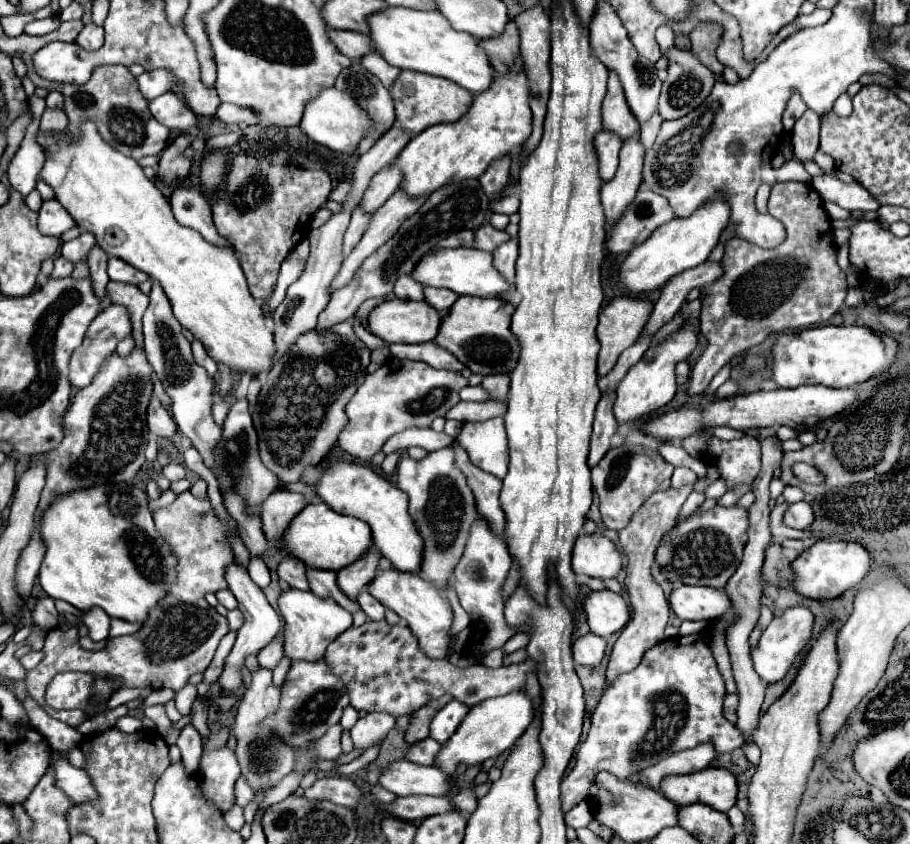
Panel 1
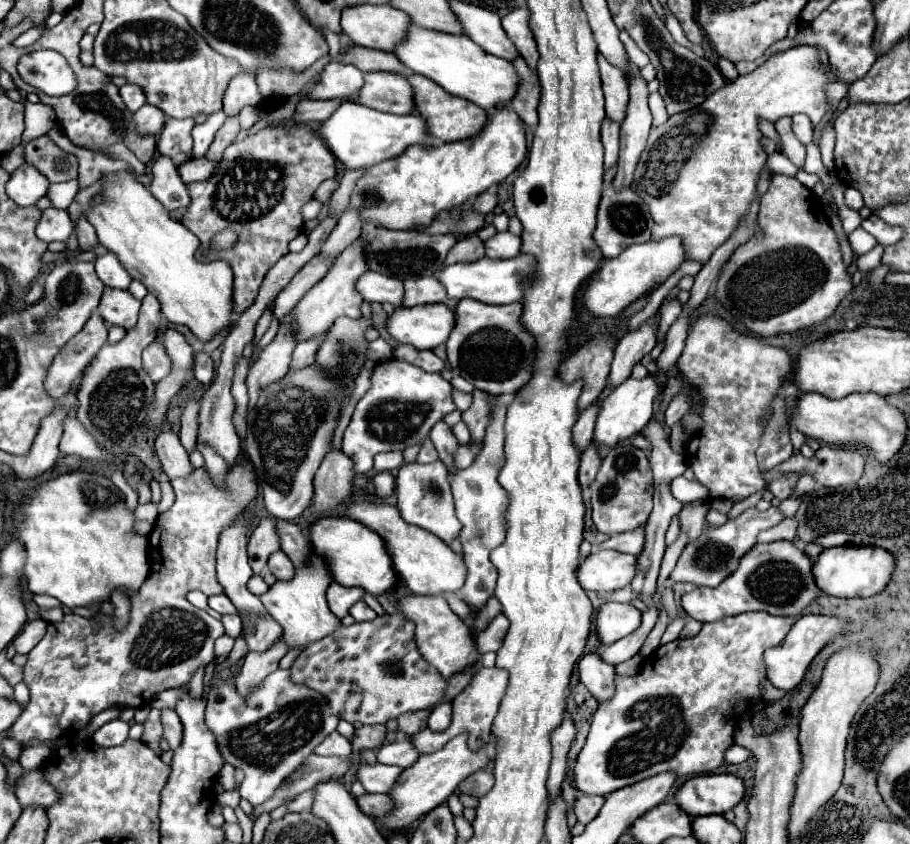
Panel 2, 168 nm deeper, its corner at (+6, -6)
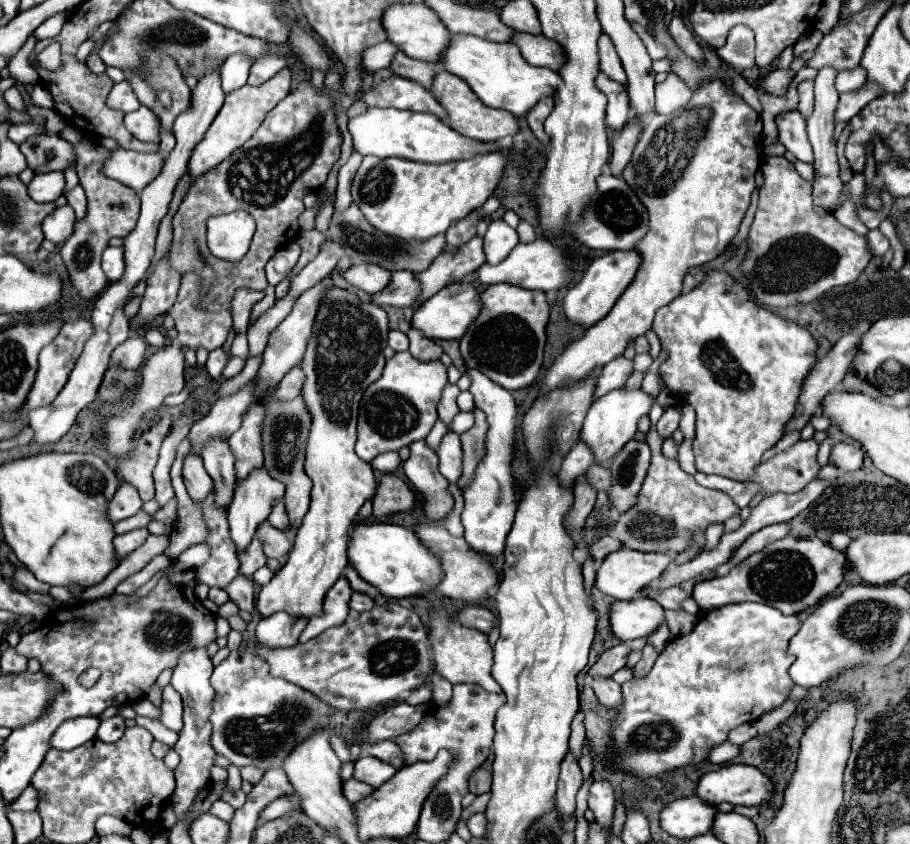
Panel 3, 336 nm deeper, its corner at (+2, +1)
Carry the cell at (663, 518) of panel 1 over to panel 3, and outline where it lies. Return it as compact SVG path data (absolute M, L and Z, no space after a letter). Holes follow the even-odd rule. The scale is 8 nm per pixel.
M602 536L598 542L594 542L592 546L590 546L590 554L594 556L594 560L596 562L602 562L604 560L604 556L608 556L610 552L614 552L614 550L620 550L622 548L622 542L618 540L618 538L614 538L614 536Z

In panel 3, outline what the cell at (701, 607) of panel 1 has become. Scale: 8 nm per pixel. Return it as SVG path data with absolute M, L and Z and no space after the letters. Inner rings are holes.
M786 536L782 540L770 542L764 550L752 554L750 558L734 566L726 576L696 582L692 598L696 600L702 612L750 600L774 606L782 614L800 614L802 610L818 604L824 596L832 594L842 584L844 574L846 574L846 558L830 544L824 544L816 536L810 538Z

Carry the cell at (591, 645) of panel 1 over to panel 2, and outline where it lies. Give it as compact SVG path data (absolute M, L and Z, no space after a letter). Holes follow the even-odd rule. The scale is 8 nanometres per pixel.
M588 653L578 663L580 681L596 697L596 701L610 701L614 697L614 667L606 665L598 653Z

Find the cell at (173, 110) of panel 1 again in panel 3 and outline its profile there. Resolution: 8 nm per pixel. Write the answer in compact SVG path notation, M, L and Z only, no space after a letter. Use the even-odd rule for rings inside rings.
M140 106L134 112L128 112L124 116L124 126L144 142L160 142L160 118L148 110L146 106Z

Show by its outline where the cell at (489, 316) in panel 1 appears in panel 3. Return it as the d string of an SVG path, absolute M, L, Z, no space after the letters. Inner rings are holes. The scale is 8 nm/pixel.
M496 284L488 286L480 294L480 306L478 318L460 338L460 354L466 362L466 368L480 370L492 382L510 392L530 386L542 366L546 322L550 312L546 294L508 284Z

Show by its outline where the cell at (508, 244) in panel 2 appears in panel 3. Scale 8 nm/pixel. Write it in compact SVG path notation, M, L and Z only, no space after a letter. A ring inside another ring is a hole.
M494 220L484 236L484 254L488 264L502 262L518 244L518 234L504 220Z

